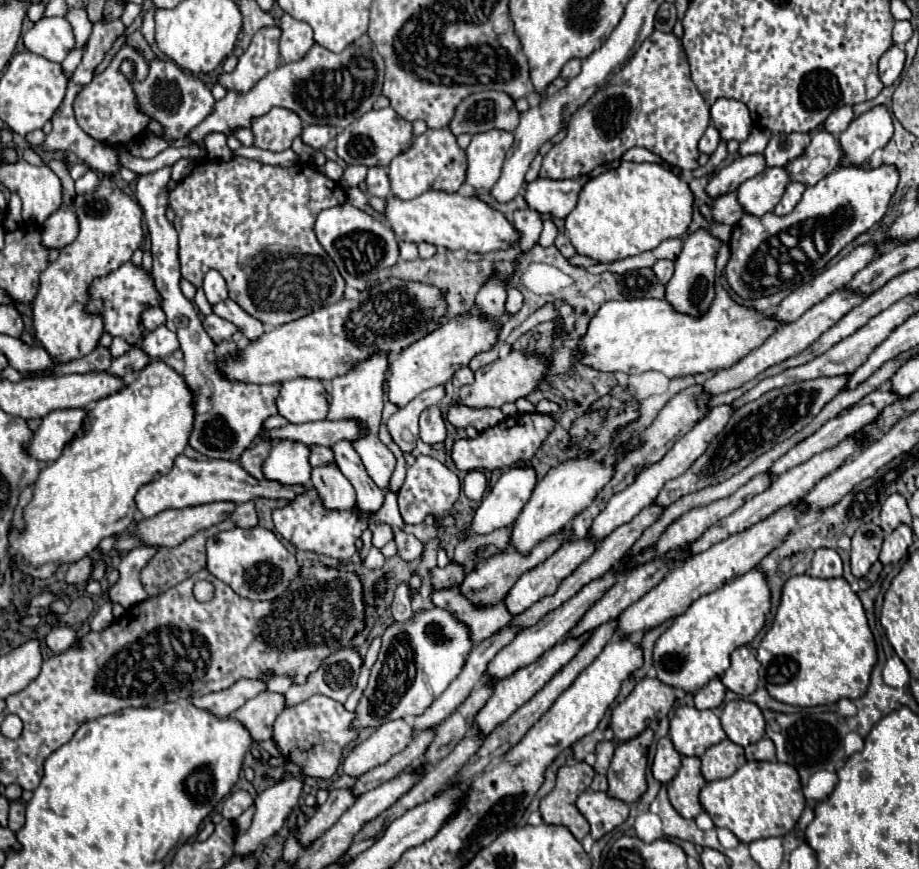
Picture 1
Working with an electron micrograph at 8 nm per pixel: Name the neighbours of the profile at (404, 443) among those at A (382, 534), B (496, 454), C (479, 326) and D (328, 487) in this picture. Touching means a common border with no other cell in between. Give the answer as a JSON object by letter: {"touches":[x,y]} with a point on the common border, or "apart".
{"A":"apart","B":"apart","C":{"touches":[419,394]},"D":"apart"}

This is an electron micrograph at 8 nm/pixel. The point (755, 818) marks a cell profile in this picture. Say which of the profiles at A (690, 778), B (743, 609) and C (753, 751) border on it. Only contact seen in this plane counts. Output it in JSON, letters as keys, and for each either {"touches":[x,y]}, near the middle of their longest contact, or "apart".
{"A":{"touches":[698,796]},"B":"apart","C":{"touches":[762,760]}}

